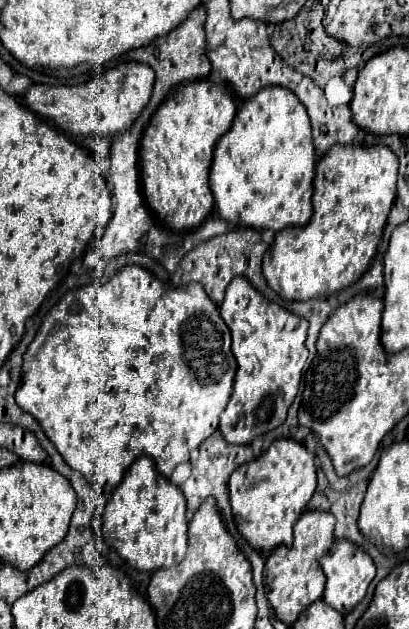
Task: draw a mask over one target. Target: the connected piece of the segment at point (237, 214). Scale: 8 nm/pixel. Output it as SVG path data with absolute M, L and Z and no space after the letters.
M281 86L263 88L249 98L237 112L231 130L217 142L209 172L209 184L215 198L217 212L233 224L251 226L257 230L281 230L285 226L303 226L313 216L313 176L315 176L315 148L311 140L311 126L305 106L297 96Z

